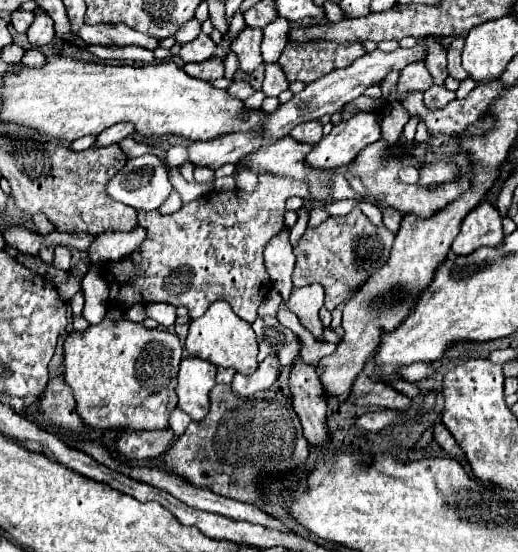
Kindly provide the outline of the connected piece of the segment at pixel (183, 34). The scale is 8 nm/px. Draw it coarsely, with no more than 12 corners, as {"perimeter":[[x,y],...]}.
{"perimeter":[[193,18],[185,22],[175,40],[189,42],[201,32],[201,24]]}

